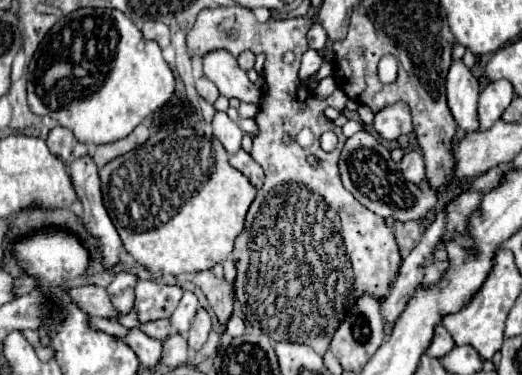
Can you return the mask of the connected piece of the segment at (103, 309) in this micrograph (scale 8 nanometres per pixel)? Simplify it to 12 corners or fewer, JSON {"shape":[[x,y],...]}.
{"shape":[[94,284],[72,290],[72,298],[90,316],[120,318],[108,290]]}

